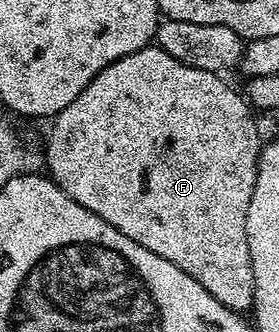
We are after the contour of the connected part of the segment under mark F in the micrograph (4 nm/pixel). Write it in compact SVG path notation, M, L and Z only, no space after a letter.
M156 45L139 49L127 57L119 57L119 61L100 71L91 81L91 85L87 85L87 89L83 89L83 93L79 93L79 97L75 97L75 101L71 101L71 105L67 105L67 109L63 109L52 120L53 128L49 131L49 140L46 141L45 147L43 146L43 163L47 168L48 178L57 183L59 189L63 189L67 197L71 197L71 201L79 201L83 209L91 209L91 213L95 213L95 217L103 217L107 225L115 225L115 229L119 229L123 237L131 237L135 245L143 245L143 249L183 269L187 277L195 277L195 281L199 281L199 285L203 285L203 289L207 289L207 293L211 293L215 301L227 305L227 309L245 313L252 308L255 293L255 277L247 233L247 209L251 209L251 193L255 193L263 138L261 139L261 131L257 128L258 116L254 108L249 106L238 88L236 91L231 84L224 83L221 79L224 78L216 71L195 69L191 65L183 65L183 61L175 61L171 53Z

